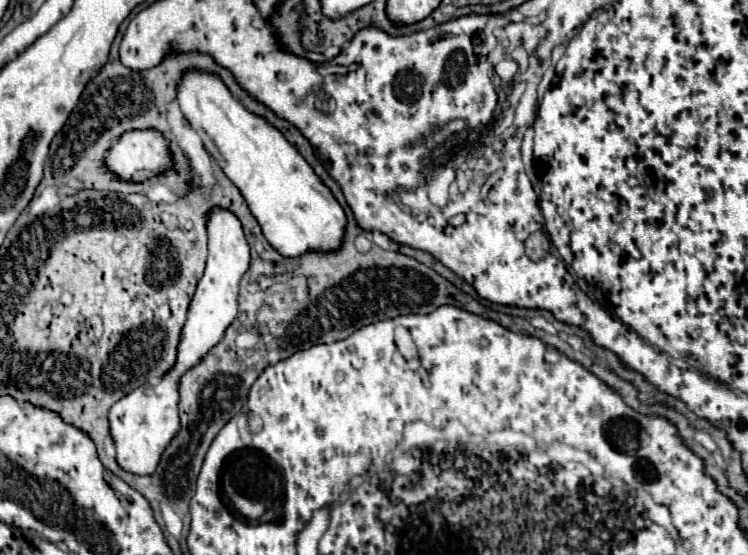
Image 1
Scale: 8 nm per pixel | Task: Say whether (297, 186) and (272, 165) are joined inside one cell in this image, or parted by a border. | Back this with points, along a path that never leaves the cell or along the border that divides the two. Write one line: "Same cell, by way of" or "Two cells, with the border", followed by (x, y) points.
Same cell, by way of (285, 179)

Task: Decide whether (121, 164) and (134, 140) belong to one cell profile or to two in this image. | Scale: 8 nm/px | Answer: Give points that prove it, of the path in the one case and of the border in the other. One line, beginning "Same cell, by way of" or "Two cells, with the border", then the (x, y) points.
Same cell, by way of (127, 145)

